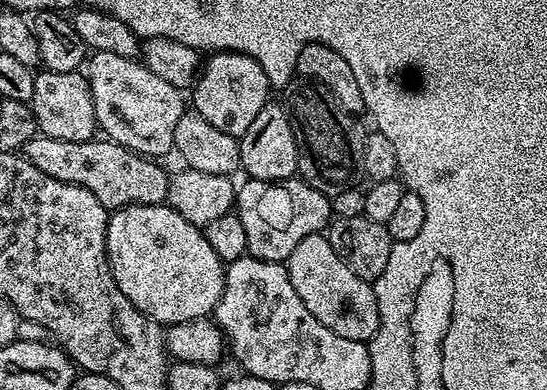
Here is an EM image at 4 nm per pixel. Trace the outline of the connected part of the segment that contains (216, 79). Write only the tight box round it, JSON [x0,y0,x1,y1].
[189,50,272,139]

